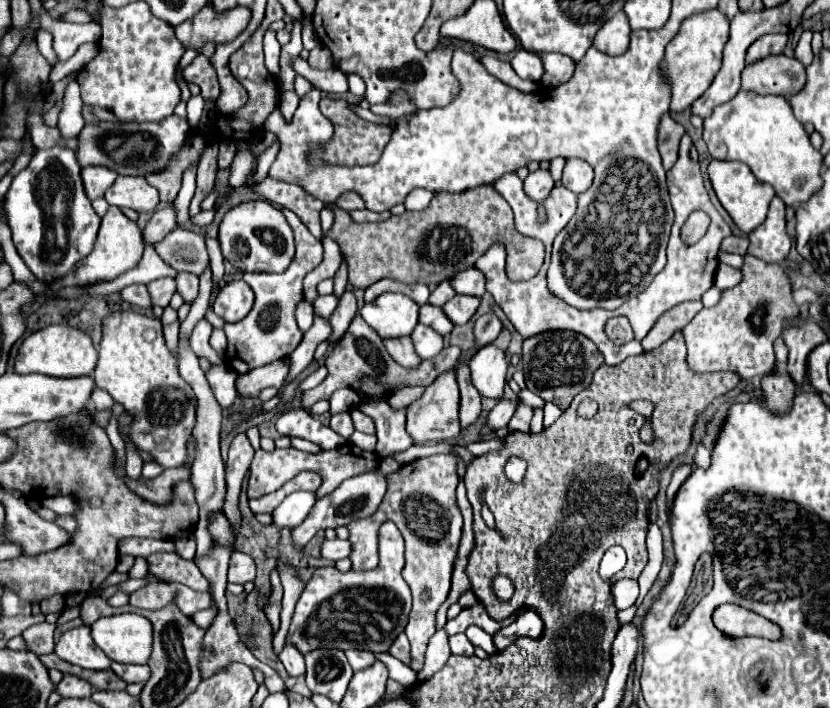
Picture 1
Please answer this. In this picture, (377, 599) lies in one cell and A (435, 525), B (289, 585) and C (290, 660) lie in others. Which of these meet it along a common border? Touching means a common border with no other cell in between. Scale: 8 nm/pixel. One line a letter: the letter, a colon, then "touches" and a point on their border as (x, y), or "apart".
A: touches (402, 568)
B: touches (295, 604)
C: touches (295, 646)

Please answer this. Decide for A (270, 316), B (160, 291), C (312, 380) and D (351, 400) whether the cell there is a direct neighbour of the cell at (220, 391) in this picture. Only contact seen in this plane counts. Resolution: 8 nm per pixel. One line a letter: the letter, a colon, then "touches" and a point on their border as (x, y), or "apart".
A: touches (231, 367)
B: apart
C: apart
D: apart

